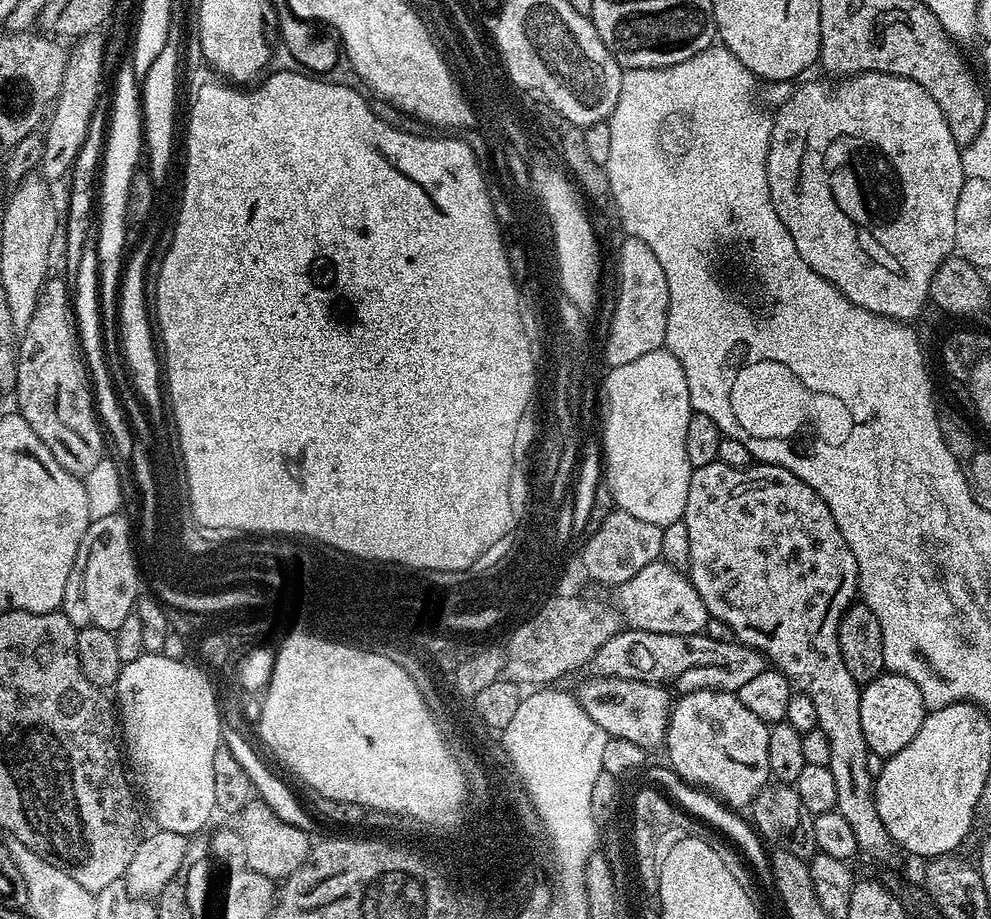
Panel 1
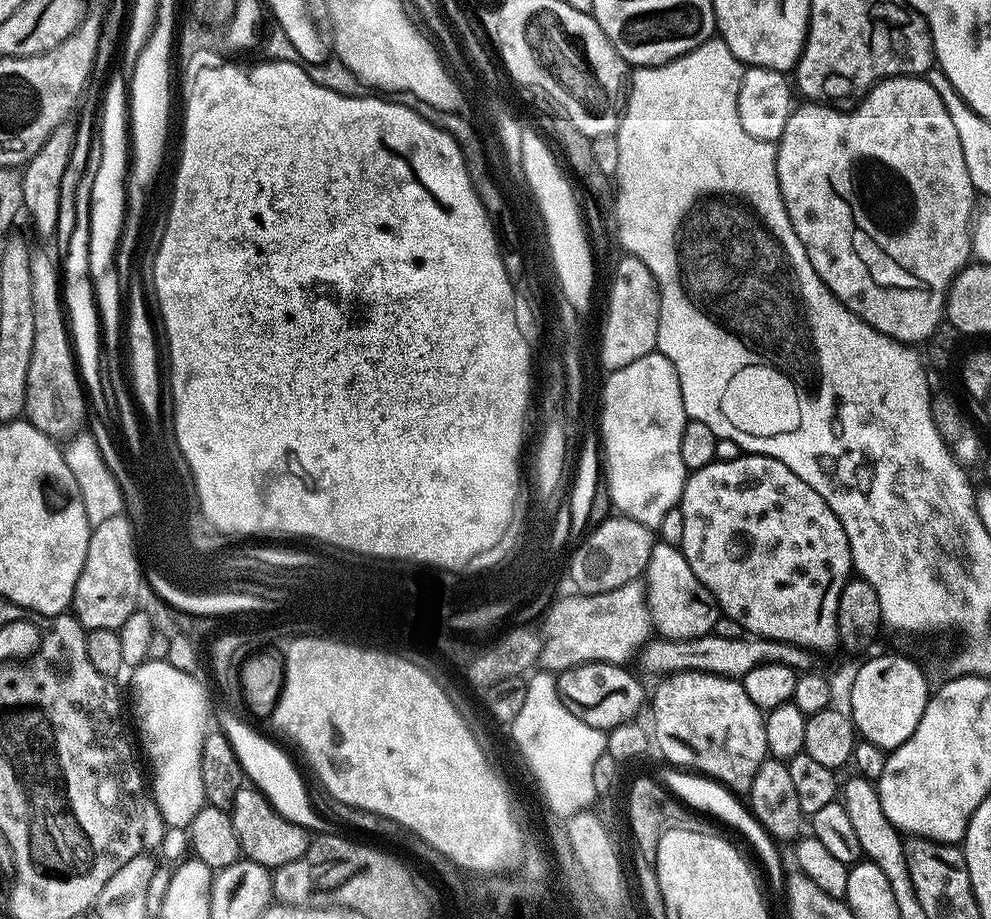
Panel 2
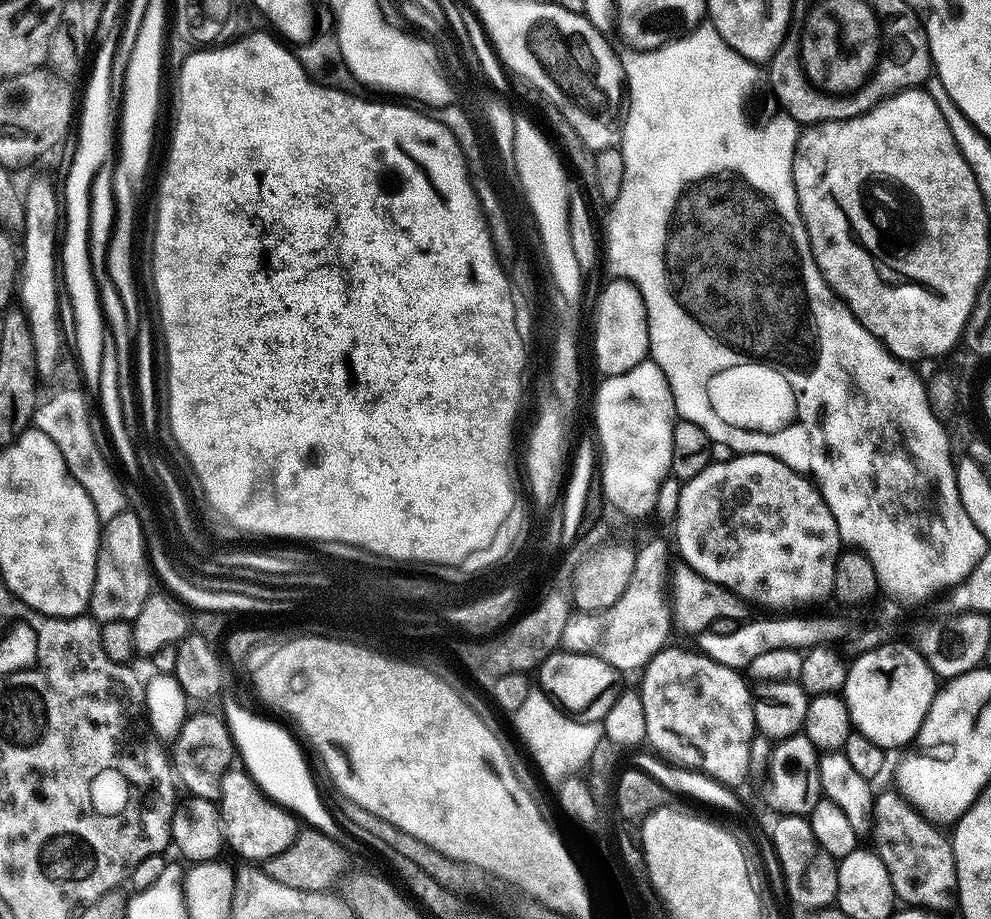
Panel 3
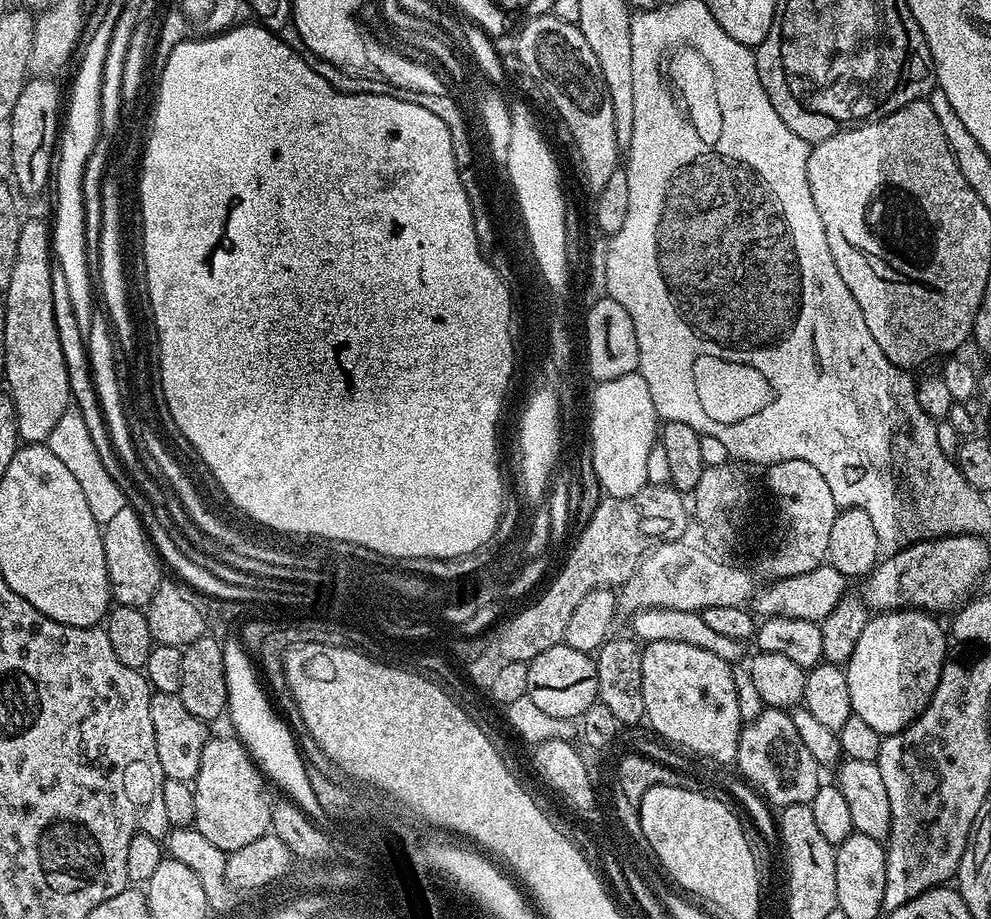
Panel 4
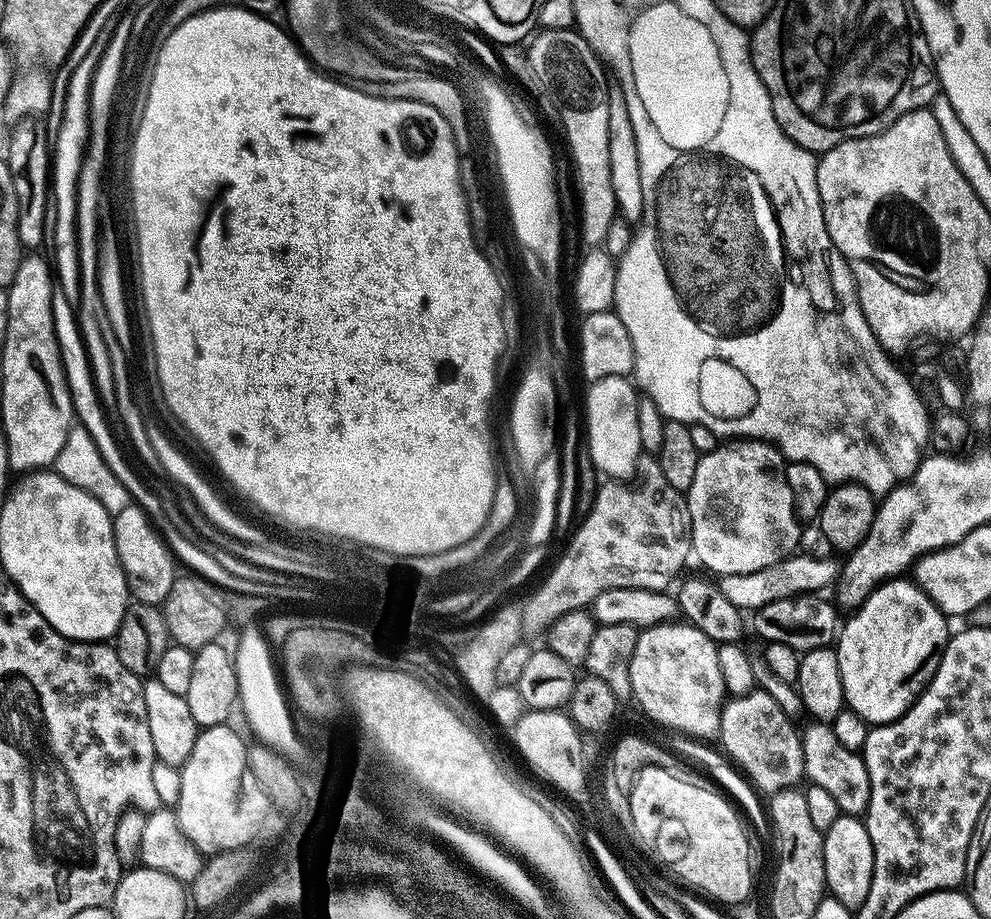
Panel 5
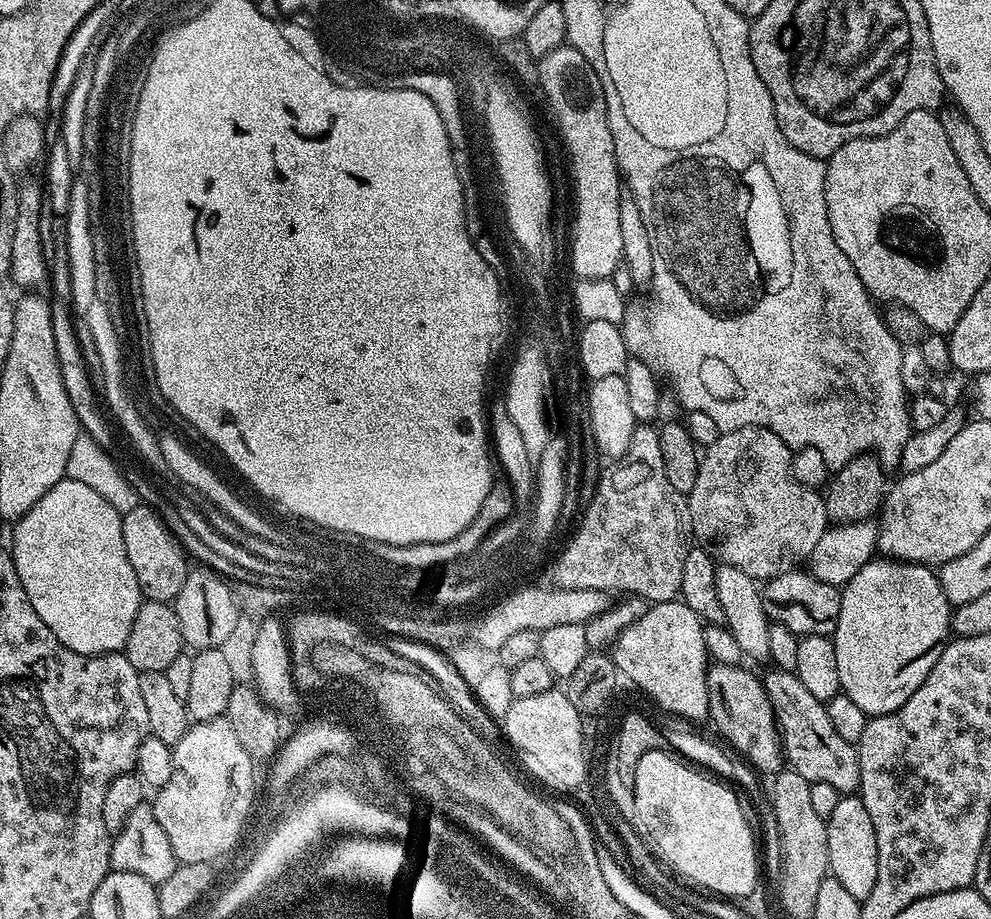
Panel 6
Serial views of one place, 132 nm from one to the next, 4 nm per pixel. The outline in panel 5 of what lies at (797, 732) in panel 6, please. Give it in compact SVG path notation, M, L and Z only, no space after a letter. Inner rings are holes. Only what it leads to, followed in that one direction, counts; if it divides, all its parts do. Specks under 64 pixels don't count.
M824 722L809 723L808 729L803 729L802 739L804 741L804 775L812 784L822 786L822 790L830 790L830 794L834 798L834 802L838 802L841 813L846 816L863 817L868 810L870 802L870 778L868 771L864 765L863 755L859 752L851 752L846 750L846 746L842 746L842 742L838 742L838 738L834 738L834 730L831 726Z

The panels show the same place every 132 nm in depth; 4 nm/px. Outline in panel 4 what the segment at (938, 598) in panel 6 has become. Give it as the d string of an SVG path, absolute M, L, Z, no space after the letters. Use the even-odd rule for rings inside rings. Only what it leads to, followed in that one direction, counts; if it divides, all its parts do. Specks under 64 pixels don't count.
M893 610L873 615L862 630L846 671L852 711L874 730L900 732L928 707L950 656L949 637L936 620L924 610Z

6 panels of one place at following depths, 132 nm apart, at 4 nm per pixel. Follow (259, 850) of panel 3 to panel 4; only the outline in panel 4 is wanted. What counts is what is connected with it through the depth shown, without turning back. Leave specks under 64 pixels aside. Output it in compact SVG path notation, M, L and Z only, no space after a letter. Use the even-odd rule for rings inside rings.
M213 735L202 750L202 766L198 766L198 774L192 784L194 827L198 830L198 834L202 834L206 842L214 842L214 846L218 846L226 854L247 846L249 842L255 842L257 838L269 835L274 799L272 800L267 787L269 788L269 785L266 783L264 773L235 735Z

